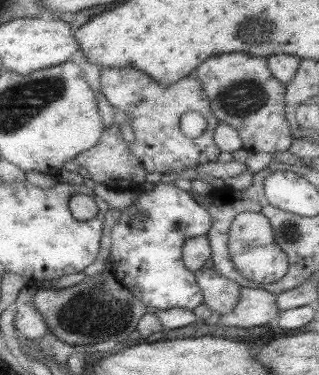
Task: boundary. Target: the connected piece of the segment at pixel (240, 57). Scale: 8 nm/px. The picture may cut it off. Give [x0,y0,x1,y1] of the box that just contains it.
[197,52,295,154]

